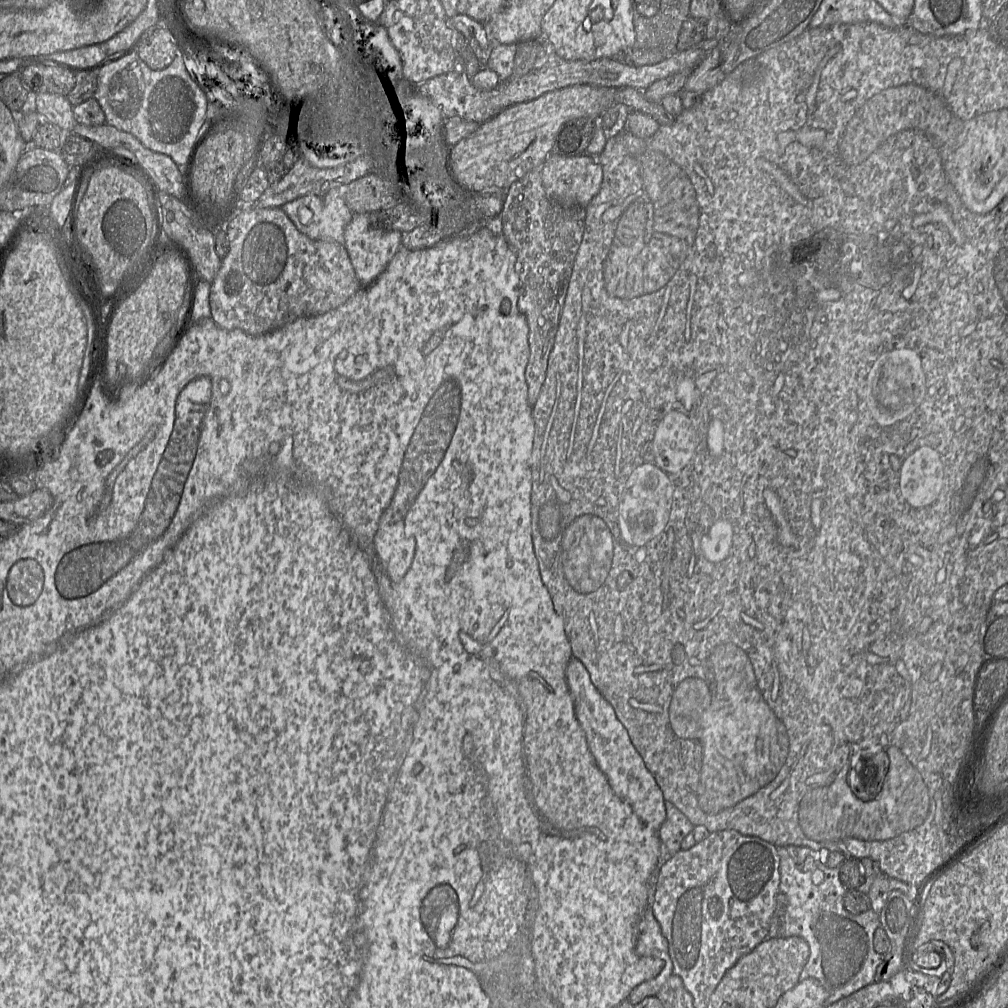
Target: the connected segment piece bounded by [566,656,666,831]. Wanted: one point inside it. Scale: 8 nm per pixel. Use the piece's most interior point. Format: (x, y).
(608, 741)

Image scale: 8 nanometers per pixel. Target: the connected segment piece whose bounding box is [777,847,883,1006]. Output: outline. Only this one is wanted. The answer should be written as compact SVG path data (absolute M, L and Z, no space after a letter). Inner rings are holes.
M777 847L780 860L779 892L788 899L779 937L799 936L807 942L809 957L799 975L798 983L809 978L817 980L828 992L825 1001L825 1006L828 1006L873 983L883 956L873 946L874 933L880 927L879 914L871 909L858 915L846 911L844 896L847 889L840 880L839 868L825 865L830 851L819 852L821 862L815 864L815 869L802 872L787 853L787 849ZM815 871L824 874L824 881L818 886L812 883L812 874Z

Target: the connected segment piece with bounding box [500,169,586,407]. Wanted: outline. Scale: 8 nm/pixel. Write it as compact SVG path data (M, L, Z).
M540 169L528 172L505 191L500 219L502 235L516 255L518 308L526 316L529 327L529 359L525 377L531 407L536 403L545 379L548 357L554 345L575 257L584 234L585 216L585 208L564 207L548 197Z

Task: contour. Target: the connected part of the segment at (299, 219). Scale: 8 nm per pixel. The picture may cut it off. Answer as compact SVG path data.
M344 186L332 188L323 195L307 194L281 209L307 237L340 244L344 244L344 230L354 215L344 200Z

